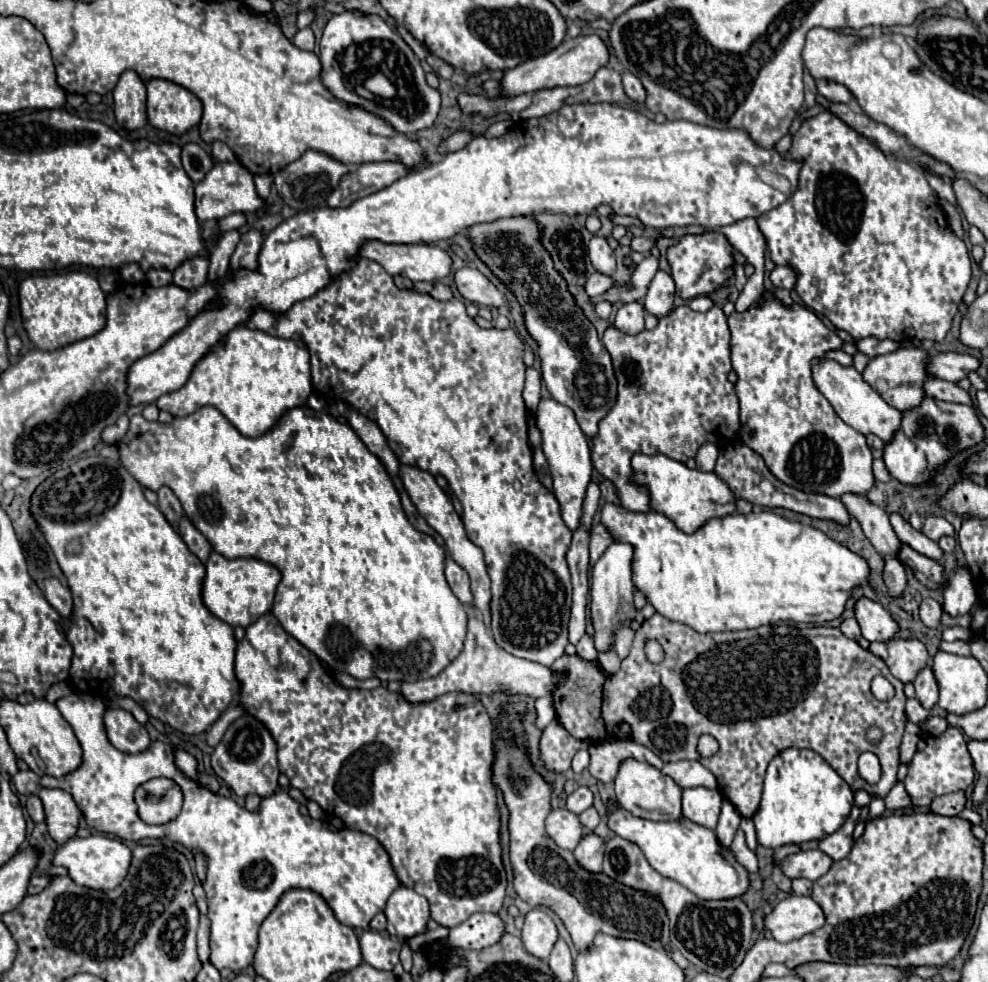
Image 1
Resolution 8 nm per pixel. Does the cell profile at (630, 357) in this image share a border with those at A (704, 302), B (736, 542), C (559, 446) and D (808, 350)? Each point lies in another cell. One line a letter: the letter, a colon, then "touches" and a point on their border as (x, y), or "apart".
A: touches (700, 311)
B: touches (633, 511)
C: touches (590, 454)
D: touches (738, 411)

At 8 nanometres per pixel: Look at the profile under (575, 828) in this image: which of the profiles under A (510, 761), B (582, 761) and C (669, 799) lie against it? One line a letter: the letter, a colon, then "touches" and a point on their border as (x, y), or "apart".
A: touches (551, 837)
B: apart
C: apart

